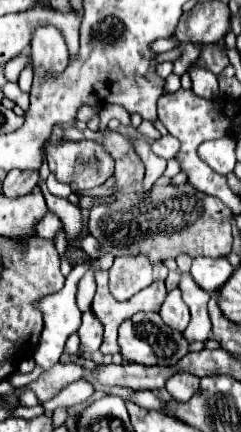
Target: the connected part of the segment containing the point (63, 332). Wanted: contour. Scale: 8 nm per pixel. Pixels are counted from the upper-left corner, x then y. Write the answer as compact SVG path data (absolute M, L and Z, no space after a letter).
M87 263L74 266L70 274L66 277L64 288L62 288L60 292L48 296L48 298L42 298L42 300L38 302L38 308L42 310L42 316L44 316L44 330L42 330L40 342L38 342L36 352L34 352L34 360L36 360L36 364L38 364L44 372L50 370L50 368L58 362L60 354L64 352L64 342L66 342L66 338L68 338L72 332L76 332L78 326L80 326L80 316L82 316L82 312L80 312L78 306L76 306L77 282L79 282L79 279L88 269L89 264Z

